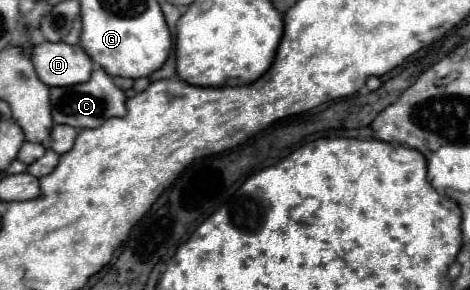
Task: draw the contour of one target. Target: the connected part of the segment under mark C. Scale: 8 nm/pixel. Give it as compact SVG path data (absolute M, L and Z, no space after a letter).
M104 69L92 71L90 81L74 85L74 87L54 87L50 89L52 99L52 119L56 123L72 125L76 129L92 129L104 123L110 117L124 117L126 115L126 95L112 83L112 77Z

